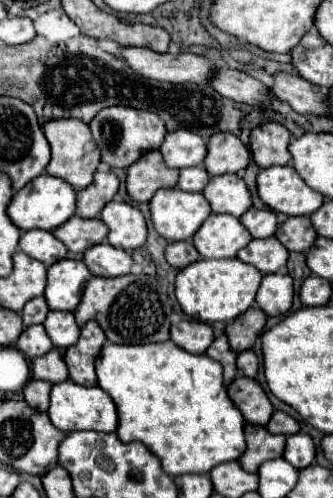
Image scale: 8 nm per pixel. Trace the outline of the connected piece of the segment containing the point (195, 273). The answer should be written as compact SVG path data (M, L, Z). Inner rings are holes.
M232 258L232 260L198 260L198 262L186 266L184 270L178 272L178 276L176 276L176 298L182 306L182 310L194 320L230 322L238 314L244 314L254 304L254 296L256 296L256 290L260 286L260 280L262 280L262 274L254 266L240 262L238 258Z

